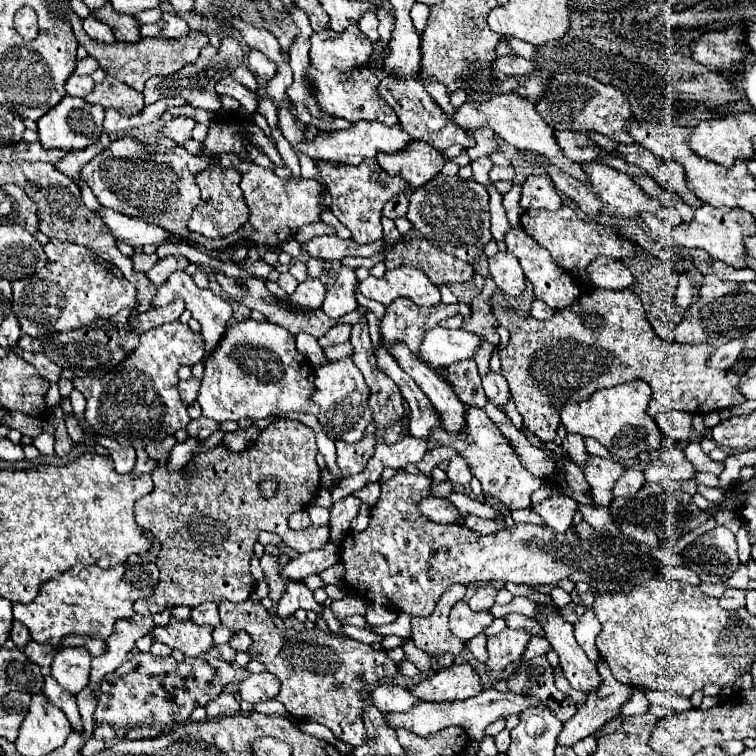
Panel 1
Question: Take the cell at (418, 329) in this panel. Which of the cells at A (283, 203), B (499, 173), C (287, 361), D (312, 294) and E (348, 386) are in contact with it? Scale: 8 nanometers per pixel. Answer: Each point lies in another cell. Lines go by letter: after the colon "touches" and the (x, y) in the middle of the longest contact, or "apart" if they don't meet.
A: apart
B: apart
C: apart
D: apart
E: apart

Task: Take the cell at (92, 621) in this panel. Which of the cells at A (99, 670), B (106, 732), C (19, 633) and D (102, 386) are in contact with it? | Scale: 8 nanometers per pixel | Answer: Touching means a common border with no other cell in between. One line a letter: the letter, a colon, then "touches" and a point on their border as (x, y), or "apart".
A: touches (115, 622)
B: apart
C: touches (26, 627)
D: apart

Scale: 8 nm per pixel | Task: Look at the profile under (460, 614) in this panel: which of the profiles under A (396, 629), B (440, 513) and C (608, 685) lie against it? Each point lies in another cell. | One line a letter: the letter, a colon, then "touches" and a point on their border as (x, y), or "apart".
A: apart
B: apart
C: apart

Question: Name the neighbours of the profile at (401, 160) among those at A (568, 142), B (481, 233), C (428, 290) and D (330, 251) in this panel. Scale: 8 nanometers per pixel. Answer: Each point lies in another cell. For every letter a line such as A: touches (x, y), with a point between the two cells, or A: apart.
A: apart
B: touches (426, 182)
C: apart
D: apart

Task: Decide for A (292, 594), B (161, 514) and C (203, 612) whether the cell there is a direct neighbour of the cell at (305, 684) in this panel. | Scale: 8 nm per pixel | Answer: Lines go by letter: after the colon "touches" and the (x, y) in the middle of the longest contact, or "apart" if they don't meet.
A: touches (322, 628)
B: touches (232, 601)
C: touches (218, 612)

